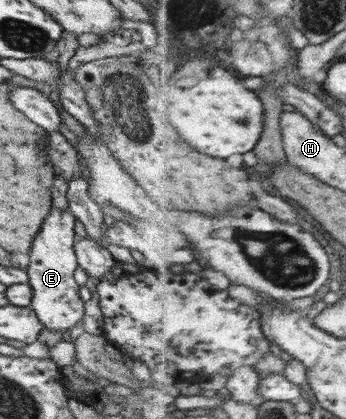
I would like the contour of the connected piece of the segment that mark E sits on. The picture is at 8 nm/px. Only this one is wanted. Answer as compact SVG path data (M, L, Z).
M51 209L39 233L32 239L27 253L29 261L26 271L32 292L29 307L41 322L43 329L60 333L67 329L77 330L83 317L84 302L79 298L78 286L72 277L73 271L78 267L73 249L73 223L75 218L71 212Z

